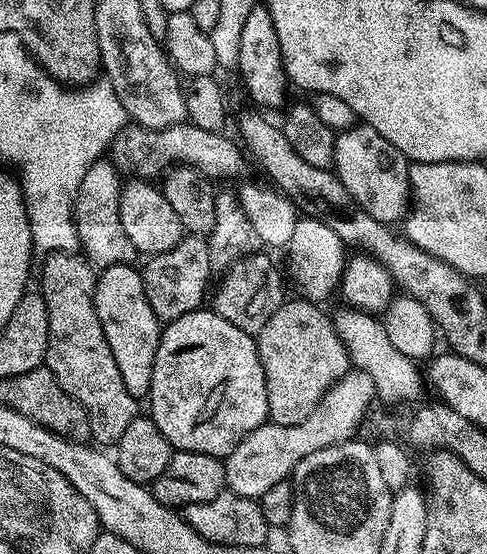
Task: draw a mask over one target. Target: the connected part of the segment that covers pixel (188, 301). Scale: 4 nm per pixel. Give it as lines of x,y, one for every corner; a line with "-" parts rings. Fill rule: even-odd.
193,234
183,235
182,241
172,246
172,250
151,256
145,262
147,264
140,268
144,290
148,294
148,306
152,306
152,314
156,314
160,322
175,320
203,307
202,299
205,296
207,299
212,279
209,239

